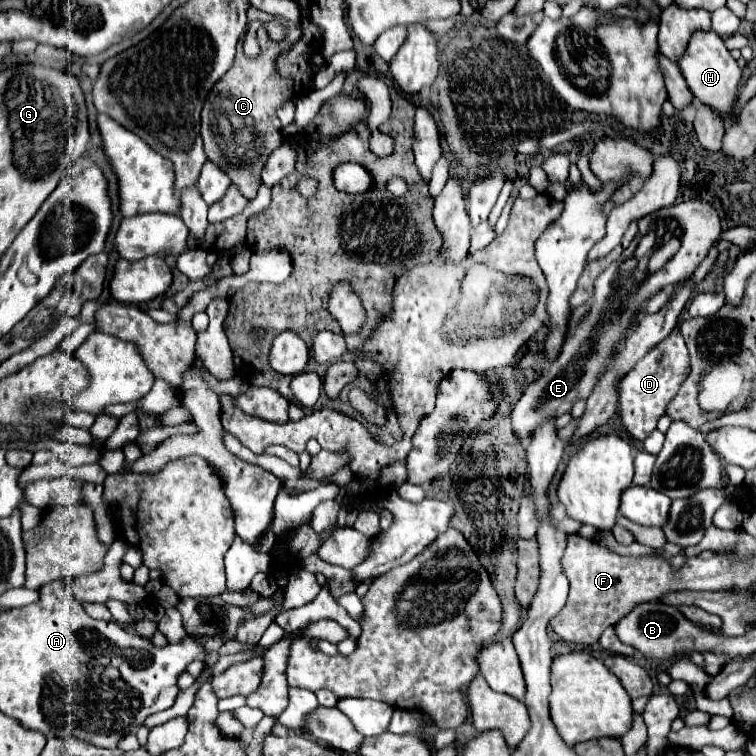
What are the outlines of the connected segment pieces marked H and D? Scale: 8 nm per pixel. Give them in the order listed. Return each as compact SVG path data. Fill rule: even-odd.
M694 32L688 44L688 50L678 62L678 66L682 70L682 76L686 78L688 88L704 106L712 108L712 112L722 116L722 120L726 116L732 116L732 112L736 112L734 108L736 108L738 90L740 90L742 70L736 64L736 60L730 56L724 40L716 32ZM726 106L728 106L728 112L726 112Z
M676 326L660 344L648 350L648 354L618 380L616 384L616 392L620 394L618 414L622 418L624 430L630 432L636 440L644 440L652 430L656 430L658 418L666 414L668 402L678 394L688 374L690 374L688 348L684 344L684 338L680 336L680 328Z

